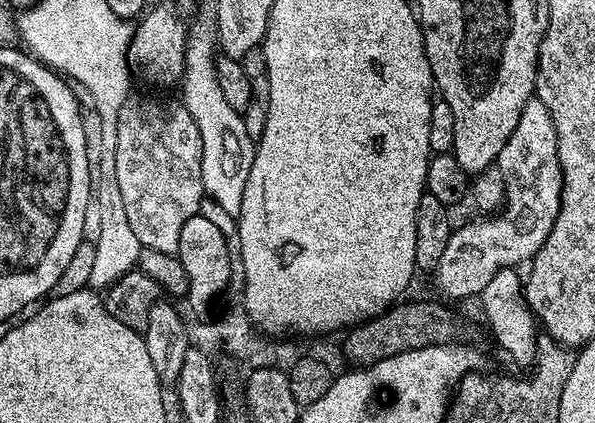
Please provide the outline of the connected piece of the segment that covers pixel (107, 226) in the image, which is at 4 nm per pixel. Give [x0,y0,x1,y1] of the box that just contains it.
[88,157,140,289]

